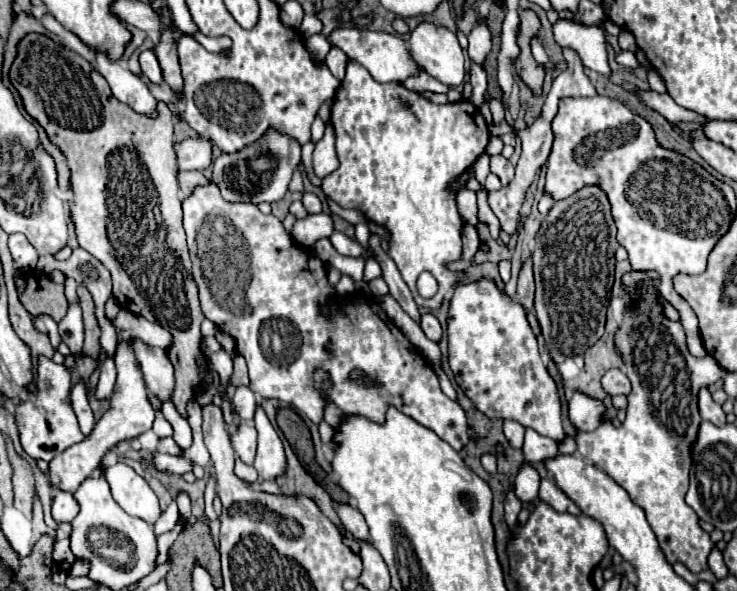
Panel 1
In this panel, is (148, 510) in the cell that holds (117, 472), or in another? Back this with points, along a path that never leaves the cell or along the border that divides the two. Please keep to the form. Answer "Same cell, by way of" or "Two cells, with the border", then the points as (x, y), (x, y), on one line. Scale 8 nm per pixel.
Same cell, by way of (135, 490)

